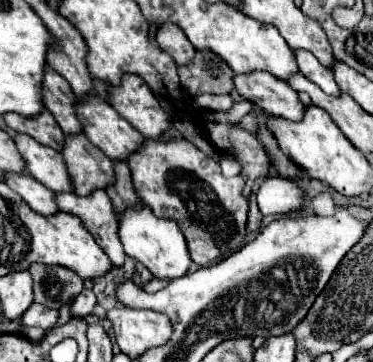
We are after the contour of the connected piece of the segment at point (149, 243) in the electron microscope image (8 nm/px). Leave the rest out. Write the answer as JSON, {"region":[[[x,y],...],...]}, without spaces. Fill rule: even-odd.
{"region":[[[130,208],[120,214],[120,240],[124,244],[124,252],[138,262],[142,262],[156,280],[174,280],[182,278],[190,268],[190,254],[186,250],[186,240],[178,230],[176,222],[166,222],[166,218],[154,218],[150,210]]]}

